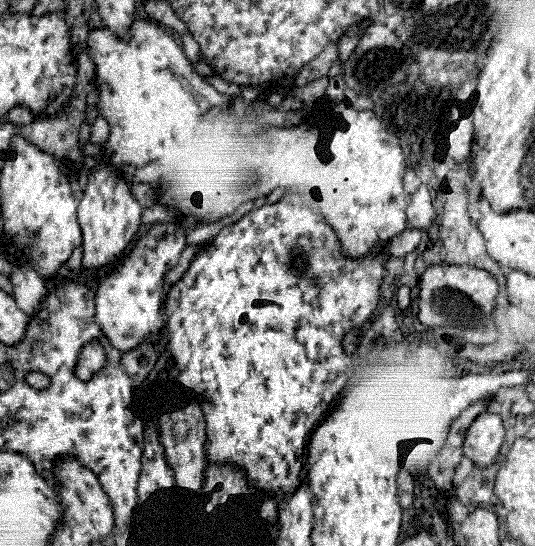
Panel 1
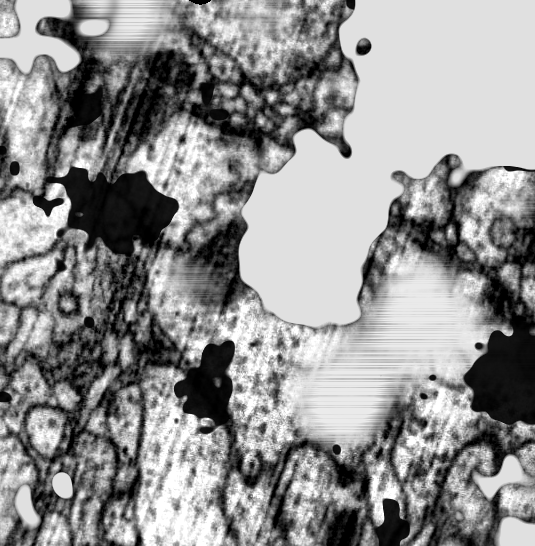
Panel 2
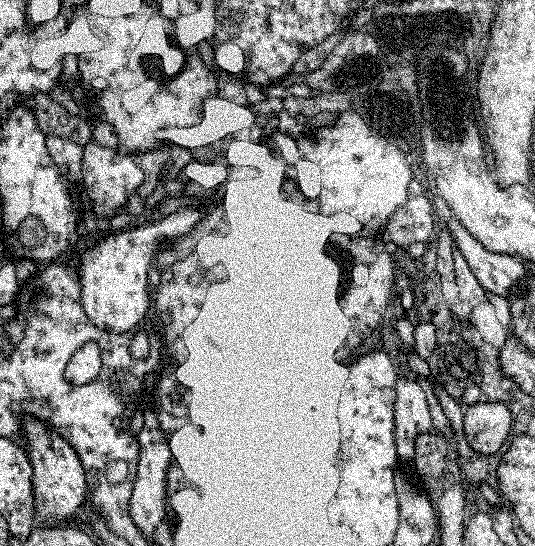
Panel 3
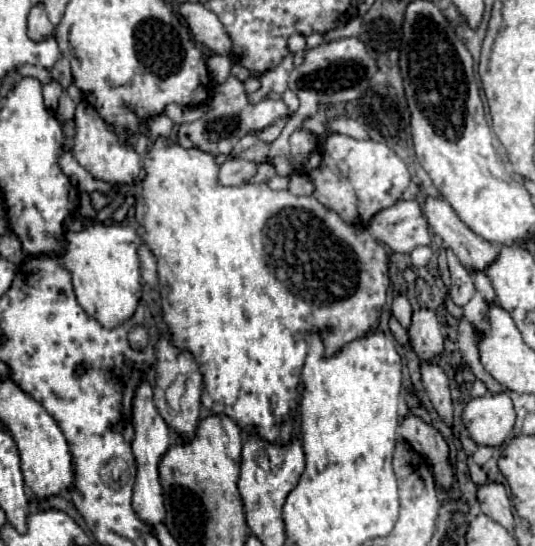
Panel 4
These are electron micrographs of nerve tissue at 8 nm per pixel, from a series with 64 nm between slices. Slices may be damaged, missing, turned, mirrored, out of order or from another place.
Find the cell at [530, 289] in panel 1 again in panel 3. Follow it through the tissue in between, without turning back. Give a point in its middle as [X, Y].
[498, 273]

